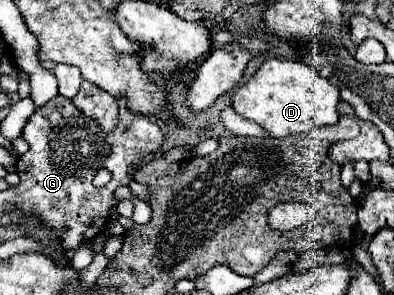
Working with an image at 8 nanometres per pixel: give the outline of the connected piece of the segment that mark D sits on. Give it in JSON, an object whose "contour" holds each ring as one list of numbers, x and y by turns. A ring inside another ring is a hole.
{"contour":[[285,59,265,61,245,85,239,85,233,91,231,103,241,117,261,125,265,133,273,139,309,133,317,127,335,125,339,121,337,87,331,85,325,77,321,77,313,67,297,61]]}

